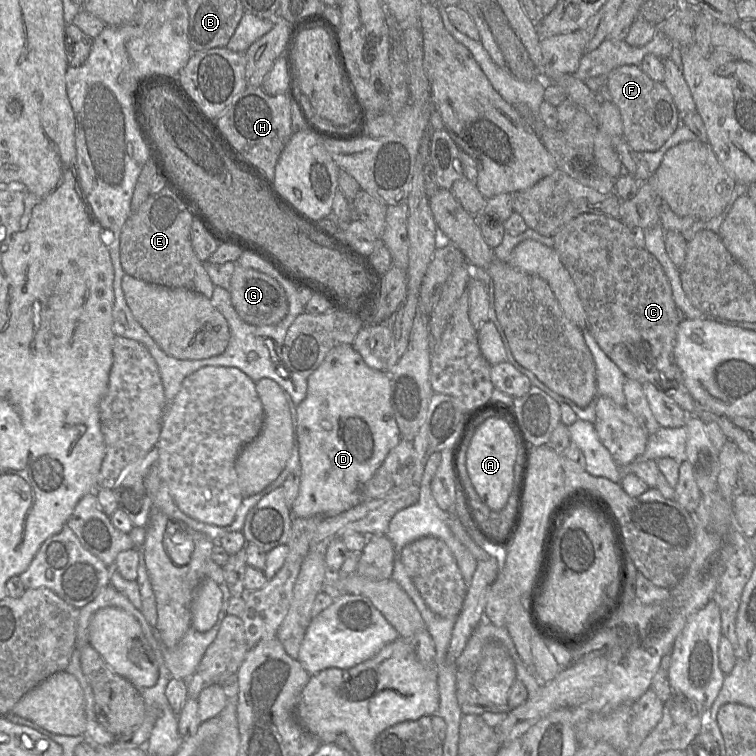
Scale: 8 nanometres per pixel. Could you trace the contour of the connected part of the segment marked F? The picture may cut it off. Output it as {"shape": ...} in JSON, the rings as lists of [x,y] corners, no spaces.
{"shape":[[[624,65],[607,74],[606,90],[619,108],[623,122],[623,139],[636,152],[659,149],[680,124],[679,111],[663,82],[650,78],[640,66]]]}

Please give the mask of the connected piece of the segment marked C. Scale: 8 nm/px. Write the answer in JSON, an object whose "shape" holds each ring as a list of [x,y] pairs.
{"shape":[[[584,213],[554,236],[553,249],[571,276],[587,316],[587,329],[606,356],[628,379],[651,383],[695,414],[695,401],[685,387],[674,360],[674,347],[682,312],[677,307],[670,282],[656,257],[638,247],[632,230],[621,219]]]}

